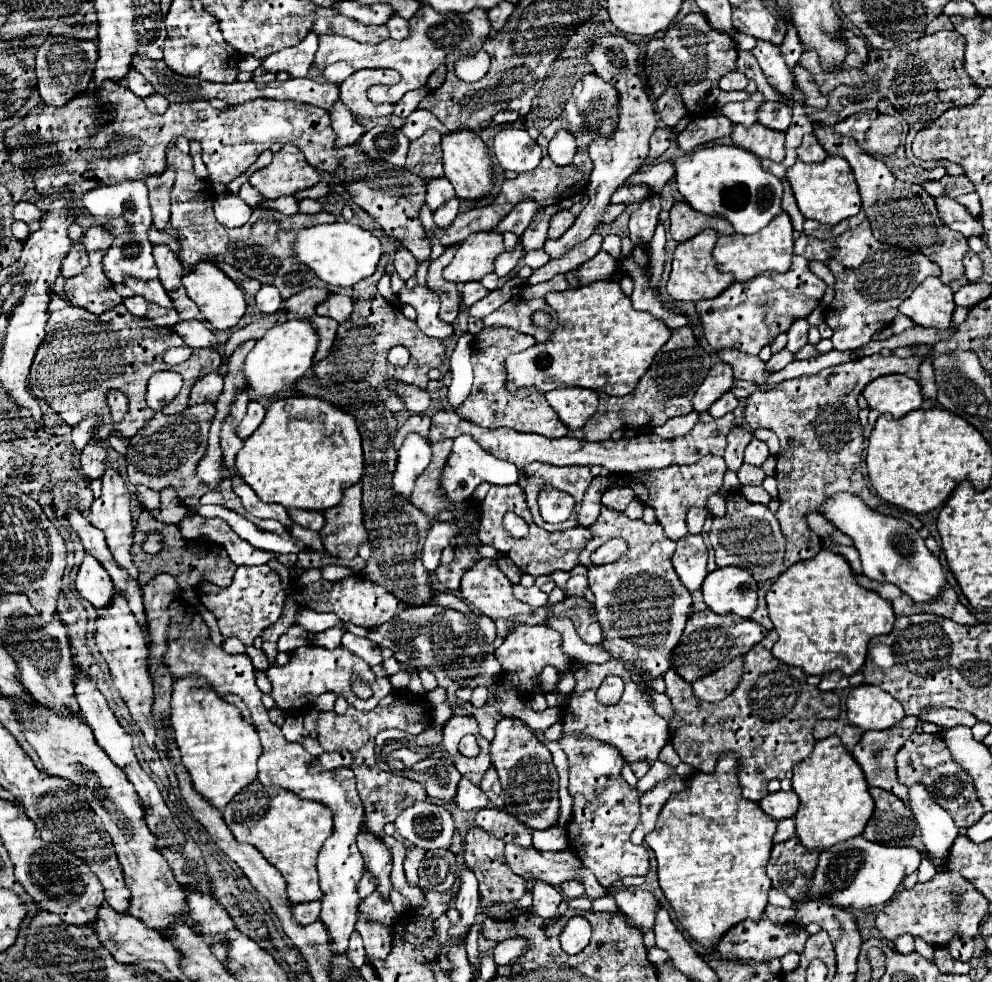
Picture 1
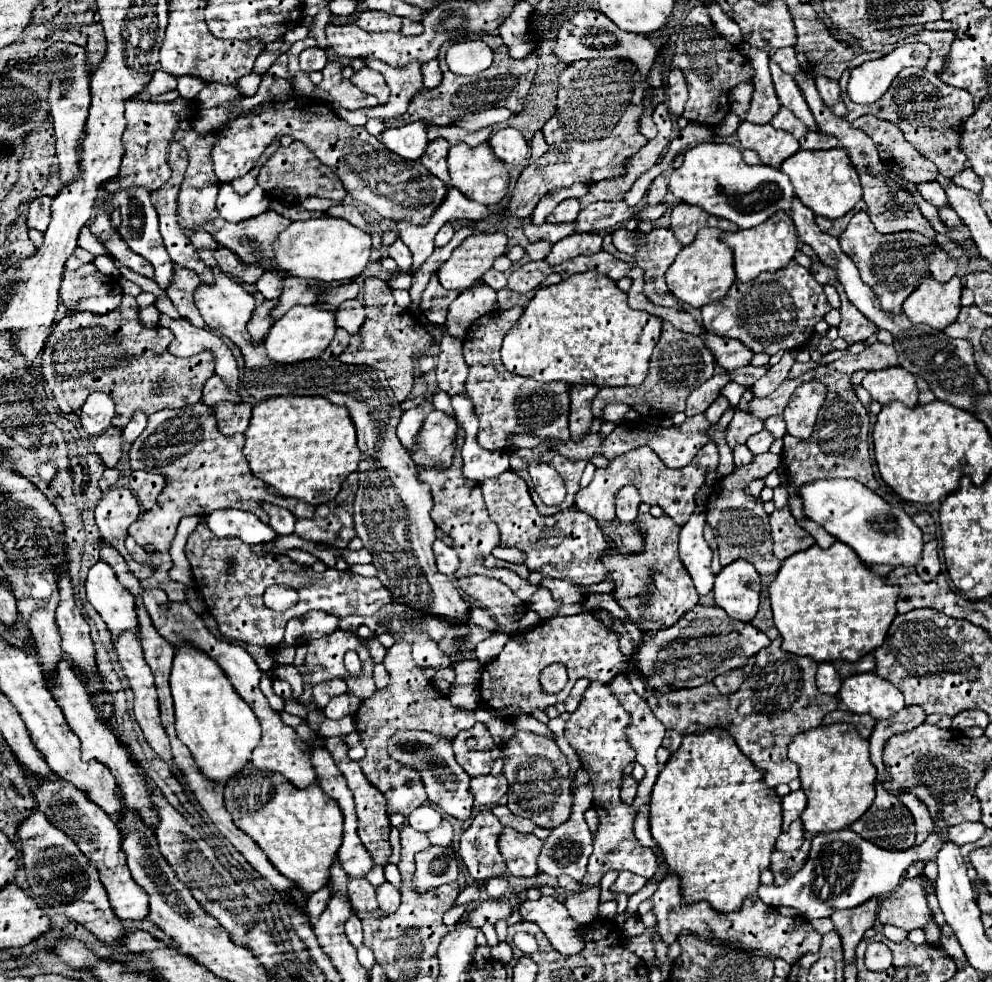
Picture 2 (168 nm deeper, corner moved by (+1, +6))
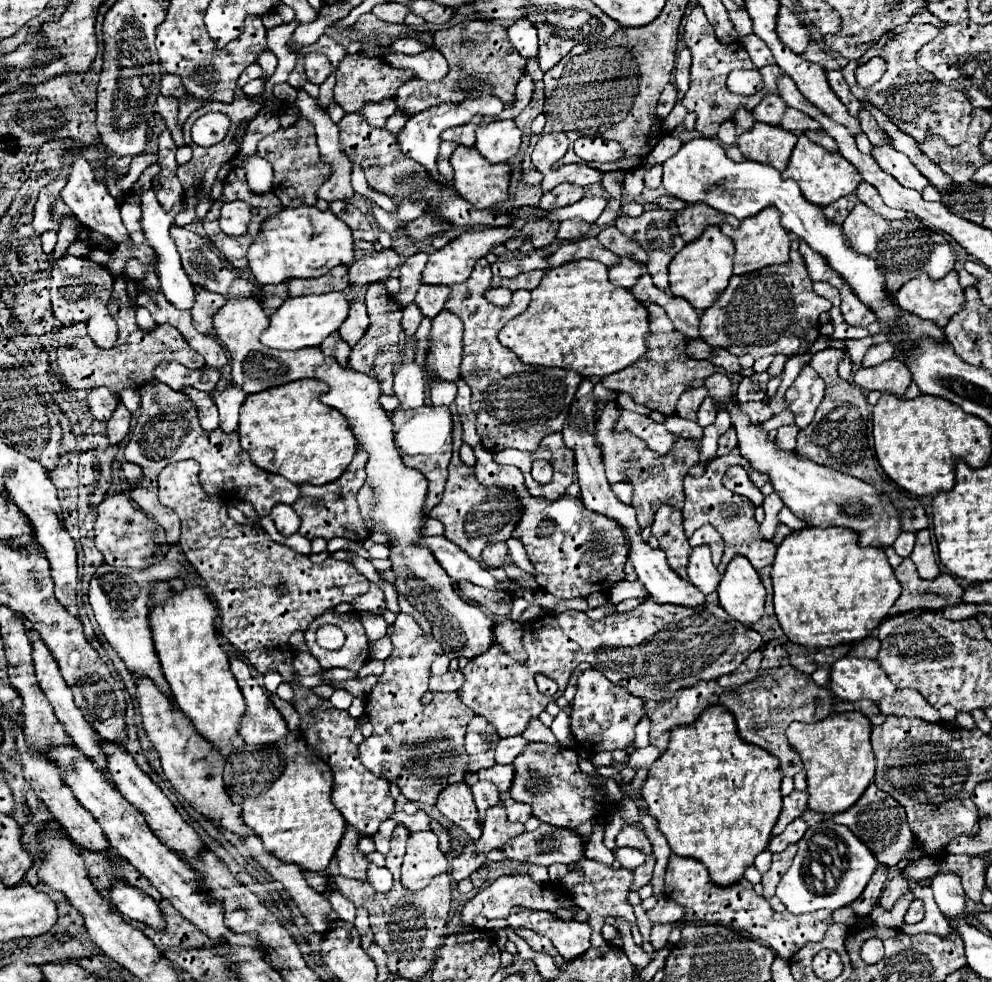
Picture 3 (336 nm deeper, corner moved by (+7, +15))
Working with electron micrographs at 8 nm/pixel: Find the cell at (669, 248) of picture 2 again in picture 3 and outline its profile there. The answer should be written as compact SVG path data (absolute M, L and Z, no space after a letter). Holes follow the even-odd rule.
M647 210L643 212L639 218L631 218L627 214L621 214L615 222L621 222L621 224L615 224L619 232L623 232L627 238L635 240L645 252L647 252L647 268L649 268L649 274L653 278L653 284L659 288L659 290L667 290L669 282L667 282L667 264L673 260L673 256L685 246L683 238L679 236L677 232L677 224L675 224L675 212L671 210Z

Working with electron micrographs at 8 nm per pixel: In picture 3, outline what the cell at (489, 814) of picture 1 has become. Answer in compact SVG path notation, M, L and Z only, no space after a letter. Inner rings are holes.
M507 798L507 800L503 800L503 808L505 808L511 822L523 822L525 824L531 818L529 804L521 804L521 802L515 802L515 800Z

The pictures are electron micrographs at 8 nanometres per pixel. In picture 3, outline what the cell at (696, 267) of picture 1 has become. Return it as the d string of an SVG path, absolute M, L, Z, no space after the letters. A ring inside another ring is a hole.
M707 226L703 234L685 244L681 252L669 264L669 290L675 296L685 298L693 308L705 310L717 296L727 288L727 282L733 274L733 242L721 234L719 226Z

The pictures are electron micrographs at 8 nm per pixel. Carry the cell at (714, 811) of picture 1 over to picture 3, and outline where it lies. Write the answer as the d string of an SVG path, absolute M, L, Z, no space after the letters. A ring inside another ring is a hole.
M713 706L695 722L671 730L669 748L649 768L641 794L647 802L647 812L657 818L671 852L699 860L717 886L733 886L743 878L755 856L767 850L771 830L781 812L781 780L777 758L759 746L743 742L737 734L733 714L727 708Z

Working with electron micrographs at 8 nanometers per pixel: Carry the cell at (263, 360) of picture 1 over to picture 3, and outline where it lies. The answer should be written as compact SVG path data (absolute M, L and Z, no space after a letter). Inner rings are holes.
M329 292L319 296L299 296L287 298L281 308L271 316L271 324L261 334L261 342L269 348L279 350L299 350L309 346L319 346L331 332L339 330L349 312L349 300L343 292Z

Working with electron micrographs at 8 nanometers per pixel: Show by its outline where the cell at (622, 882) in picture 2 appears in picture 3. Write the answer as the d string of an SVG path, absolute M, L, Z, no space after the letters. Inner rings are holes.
M587 858L581 860L581 864L577 864L577 866L585 870L585 880L581 880L581 884L577 884L577 888L573 890L573 900L579 908L583 908L589 914L587 924L591 926L593 932L597 932L597 930L601 932L607 916L629 914L631 906L627 904L627 892L629 892L631 882L633 882L633 872L629 872L625 868L615 870L611 866L605 866L605 864L587 860Z

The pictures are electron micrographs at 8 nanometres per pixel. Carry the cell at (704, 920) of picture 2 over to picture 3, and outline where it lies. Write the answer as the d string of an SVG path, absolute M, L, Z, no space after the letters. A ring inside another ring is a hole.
M669 856L667 874L665 874L665 896L679 904L685 910L685 918L678 922L669 924L653 924L649 942L655 950L663 948L668 943L669 932L675 927L680 927L690 922L701 922L701 924L719 924L729 926L731 930L743 930L751 934L753 940L759 940L763 946L771 946L777 956L789 960L799 948L803 948L809 942L819 942L831 924L831 912L817 910L811 914L791 914L775 912L767 904L767 900L759 898L753 890L753 884L749 880L739 880L733 888L717 888L709 880L707 868L703 864L697 864L697 860L685 860L681 856Z

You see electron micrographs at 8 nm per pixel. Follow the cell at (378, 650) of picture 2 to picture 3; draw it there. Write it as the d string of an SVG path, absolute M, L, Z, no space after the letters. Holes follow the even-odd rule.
M383 636L383 638L375 640L375 642L371 642L369 644L369 650L371 650L373 658L385 660L391 654L391 640L389 640L389 636Z

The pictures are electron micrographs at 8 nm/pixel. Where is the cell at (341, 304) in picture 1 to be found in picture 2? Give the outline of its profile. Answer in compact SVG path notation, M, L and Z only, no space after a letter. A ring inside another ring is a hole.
M351 299L351 301L345 301L335 311L335 317L337 317L339 327L343 327L349 335L355 335L355 333L359 333L361 325L365 321L365 309L359 299Z

